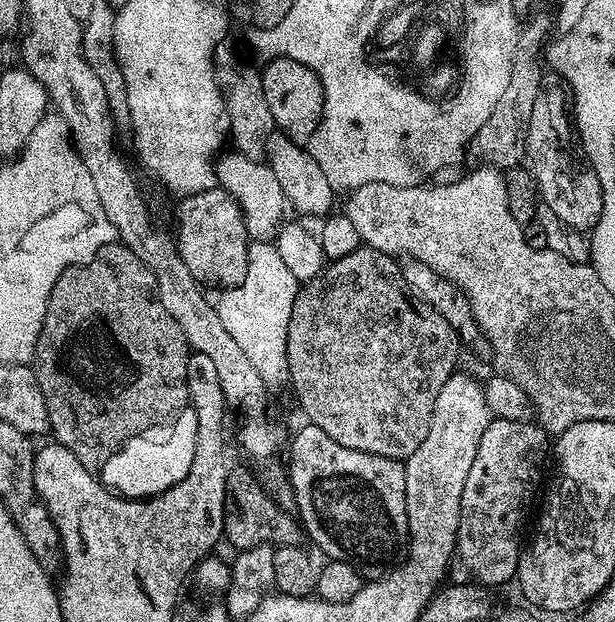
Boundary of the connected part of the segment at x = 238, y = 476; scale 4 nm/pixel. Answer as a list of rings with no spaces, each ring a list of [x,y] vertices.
[[[230,467],[225,487],[224,543],[229,543],[233,550],[258,548],[260,544],[270,546],[300,545],[303,540],[303,532],[298,521],[292,515],[289,517],[280,507],[284,508],[266,491],[262,481],[260,484],[245,468]]]

